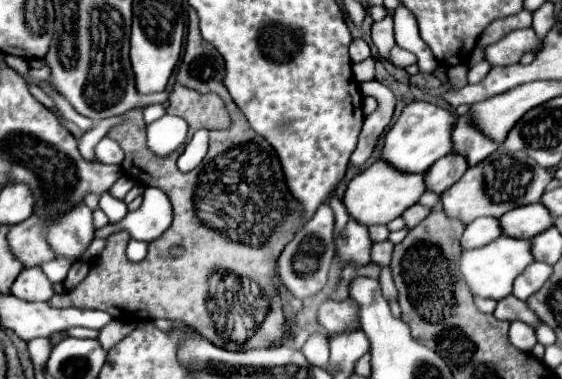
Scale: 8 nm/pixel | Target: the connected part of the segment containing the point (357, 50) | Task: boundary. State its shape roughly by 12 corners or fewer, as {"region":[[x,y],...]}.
{"region":[[354,39],[350,45],[352,63],[370,57],[368,43]]}

